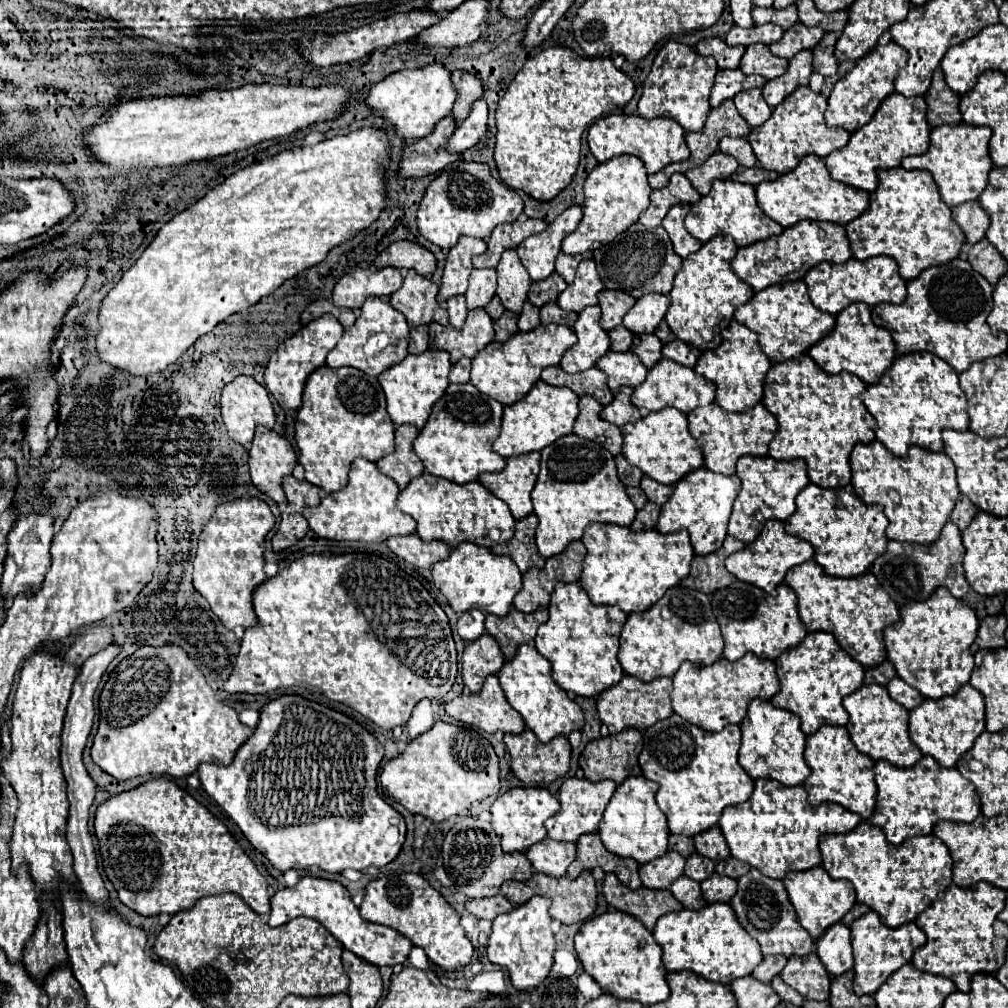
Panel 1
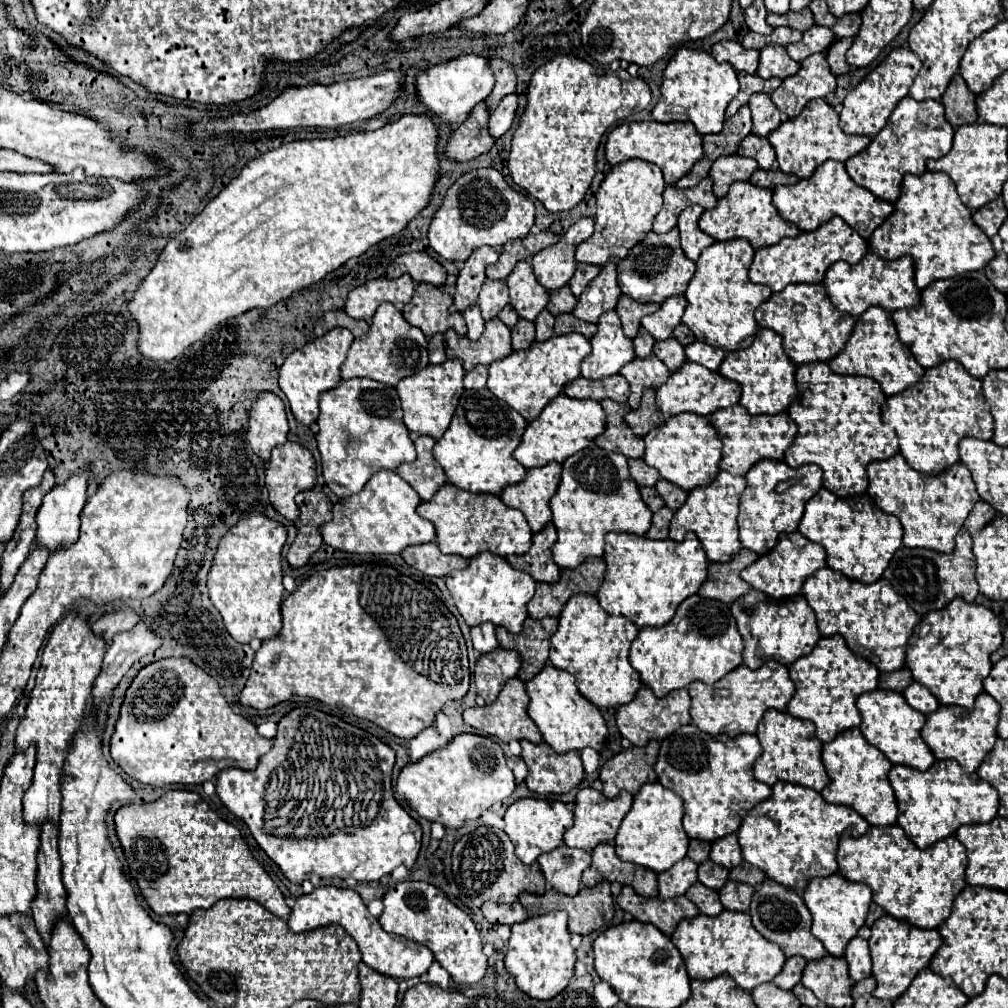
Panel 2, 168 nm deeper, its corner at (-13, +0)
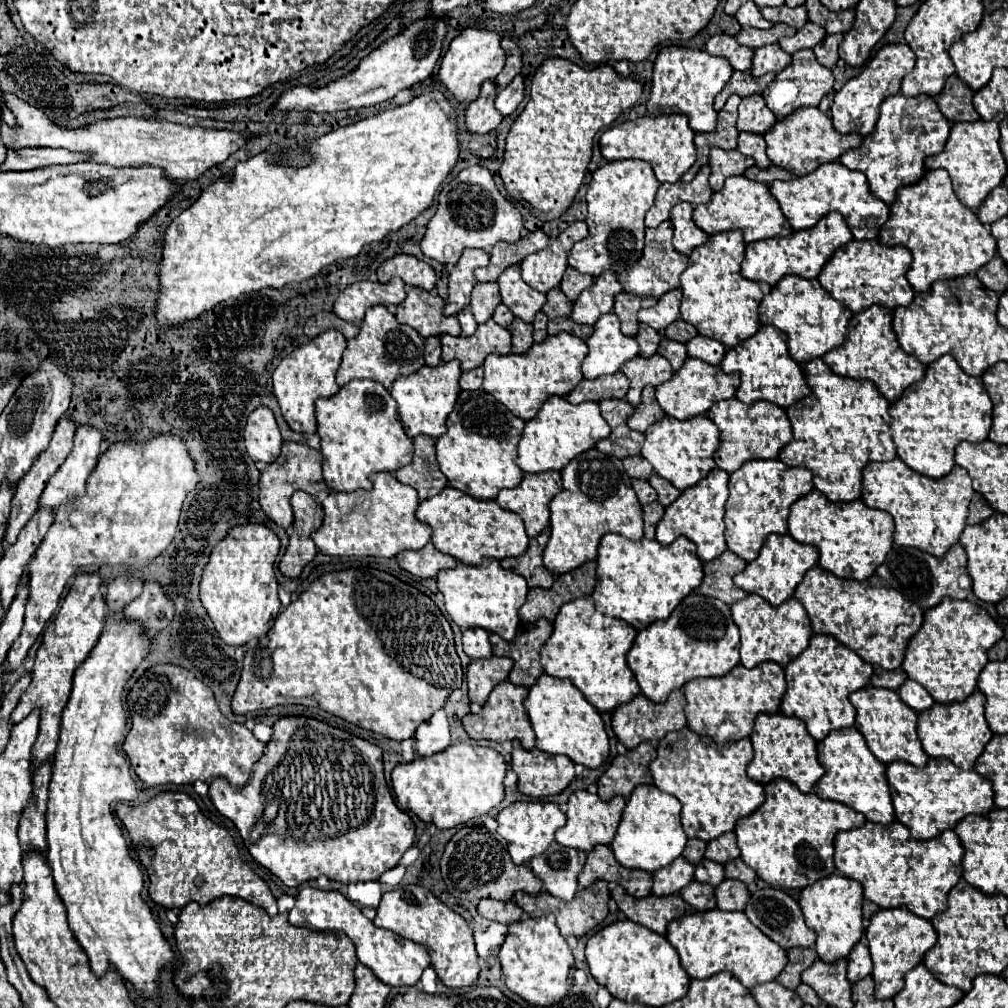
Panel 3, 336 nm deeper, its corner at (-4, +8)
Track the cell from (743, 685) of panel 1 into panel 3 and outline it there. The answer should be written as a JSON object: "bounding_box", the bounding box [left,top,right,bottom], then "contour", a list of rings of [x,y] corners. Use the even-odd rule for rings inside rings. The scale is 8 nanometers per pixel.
{"bounding_box":[683,661,787,737],"contour":[[[765,661],[755,669],[747,669],[739,663],[723,677],[693,679],[683,687],[683,693],[687,699],[687,705],[685,705],[687,725],[699,735],[715,737],[719,725],[723,721],[731,721],[733,725],[737,725],[737,737],[749,737],[757,713],[779,711],[785,687],[787,685],[785,685],[783,667],[777,665],[775,661]]]}

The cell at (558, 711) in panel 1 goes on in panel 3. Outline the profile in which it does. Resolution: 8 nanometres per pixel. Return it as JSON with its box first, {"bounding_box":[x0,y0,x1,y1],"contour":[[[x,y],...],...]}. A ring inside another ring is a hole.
{"bounding_box":[525,673,609,769],"contour":[[[543,673],[539,677],[539,683],[535,683],[535,687],[529,687],[525,709],[537,735],[537,749],[551,755],[567,755],[571,757],[571,761],[591,769],[599,767],[609,757],[609,739],[599,711],[595,711],[595,707],[587,703],[587,699],[579,689],[575,689],[569,679],[555,679]]]}

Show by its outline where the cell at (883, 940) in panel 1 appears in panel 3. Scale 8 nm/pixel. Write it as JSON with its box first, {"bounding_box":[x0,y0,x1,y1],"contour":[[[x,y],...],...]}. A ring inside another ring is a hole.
{"bounding_box":[865,909,937,999],"contour":[[[881,909],[871,917],[865,939],[873,959],[871,975],[875,979],[875,997],[893,999],[903,989],[903,975],[919,965],[925,951],[937,943],[937,933],[931,921],[913,915],[909,909]]]}

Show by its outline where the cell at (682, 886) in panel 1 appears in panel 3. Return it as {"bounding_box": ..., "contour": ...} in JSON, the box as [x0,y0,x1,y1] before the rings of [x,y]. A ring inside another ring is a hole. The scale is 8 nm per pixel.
{"bounding_box":[679,879,717,911],"contour":[[[695,879],[687,887],[683,887],[679,891],[679,895],[689,905],[693,905],[697,911],[709,911],[709,909],[715,909],[717,907],[715,895],[713,895],[713,887],[711,885],[705,885],[705,883],[699,883]]]}

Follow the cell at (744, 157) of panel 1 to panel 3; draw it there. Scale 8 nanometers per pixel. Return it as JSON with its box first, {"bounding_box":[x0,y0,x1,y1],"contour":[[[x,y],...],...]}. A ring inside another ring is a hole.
{"bounding_box":[737,133,771,169],"contour":[[[739,133],[737,139],[737,151],[741,151],[743,155],[749,155],[755,159],[755,165],[765,169],[771,165],[767,153],[765,153],[765,139],[763,135],[755,135],[755,133]]]}

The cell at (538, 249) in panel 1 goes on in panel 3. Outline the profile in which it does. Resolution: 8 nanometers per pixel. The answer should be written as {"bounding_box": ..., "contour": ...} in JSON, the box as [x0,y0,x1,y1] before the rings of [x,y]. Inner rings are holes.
{"bounding_box":[521,221,587,293],"contour":[[[575,221],[559,237],[551,239],[549,247],[527,255],[521,263],[523,281],[541,293],[557,287],[567,269],[567,255],[573,243],[583,237],[587,237],[587,225],[585,221]]]}

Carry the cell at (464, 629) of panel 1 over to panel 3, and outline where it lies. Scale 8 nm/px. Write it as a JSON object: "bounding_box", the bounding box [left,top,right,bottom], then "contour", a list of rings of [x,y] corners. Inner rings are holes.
{"bounding_box":[463,627,491,659],"contour":[[[471,627],[471,631],[463,631],[463,651],[471,659],[485,659],[491,657],[491,643],[489,633],[479,631],[479,627]]]}

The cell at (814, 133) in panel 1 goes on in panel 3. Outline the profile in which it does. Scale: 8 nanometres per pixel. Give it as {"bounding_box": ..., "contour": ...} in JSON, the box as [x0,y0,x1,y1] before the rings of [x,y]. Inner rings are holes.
{"bounding_box":[765,107,863,175],"contour":[[[801,107],[799,111],[793,111],[787,119],[777,121],[775,127],[771,127],[771,131],[765,133],[765,141],[767,141],[767,157],[775,165],[791,171],[793,175],[807,175],[815,171],[821,163],[837,161],[845,151],[859,147],[863,137],[859,133],[843,135],[835,131],[831,119],[819,107]]]}

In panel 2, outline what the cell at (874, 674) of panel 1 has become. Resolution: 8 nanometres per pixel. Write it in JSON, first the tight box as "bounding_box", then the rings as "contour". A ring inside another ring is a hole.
{"bounding_box":[878,667,912,693],"contour":[[[904,667],[904,669],[894,671],[894,673],[880,673],[878,687],[880,689],[890,689],[890,691],[896,691],[896,693],[902,693],[910,683],[912,683],[912,673]]]}

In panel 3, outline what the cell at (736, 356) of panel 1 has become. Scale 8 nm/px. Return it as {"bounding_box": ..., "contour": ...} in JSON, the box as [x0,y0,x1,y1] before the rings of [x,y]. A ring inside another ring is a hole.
{"bounding_box":[719,325,809,409],"contour":[[[761,325],[759,331],[751,337],[751,339],[745,339],[743,343],[737,343],[733,349],[727,349],[727,355],[723,357],[723,363],[719,365],[723,371],[727,373],[739,373],[741,375],[741,385],[735,393],[735,397],[741,401],[741,403],[755,403],[755,401],[771,401],[783,409],[787,409],[789,405],[797,403],[799,399],[803,399],[805,395],[809,395],[809,387],[805,383],[805,377],[803,377],[803,369],[799,363],[795,363],[789,353],[787,353],[787,335],[783,331],[779,331],[777,327],[773,325]]]}

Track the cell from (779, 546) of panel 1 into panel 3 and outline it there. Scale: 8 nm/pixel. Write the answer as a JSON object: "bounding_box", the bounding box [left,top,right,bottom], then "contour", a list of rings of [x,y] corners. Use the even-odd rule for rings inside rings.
{"bounding_box":[735,535,819,605],"contour":[[[771,535],[763,549],[759,551],[757,559],[747,563],[743,573],[735,575],[735,585],[747,593],[761,595],[771,605],[781,605],[783,601],[793,597],[793,591],[801,583],[805,571],[815,567],[817,559],[819,551],[815,551],[815,547],[791,539],[791,535]]]}

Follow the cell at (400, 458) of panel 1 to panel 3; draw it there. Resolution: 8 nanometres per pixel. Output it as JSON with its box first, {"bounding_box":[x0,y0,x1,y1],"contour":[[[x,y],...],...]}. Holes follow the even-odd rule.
{"bounding_box":[395,435,447,501],"contour":[[[426,435],[415,437],[413,439],[413,461],[407,467],[399,467],[399,471],[395,471],[395,477],[401,483],[417,489],[421,501],[431,497],[431,495],[437,495],[447,485],[445,475],[439,471],[435,441],[435,439]]]}

